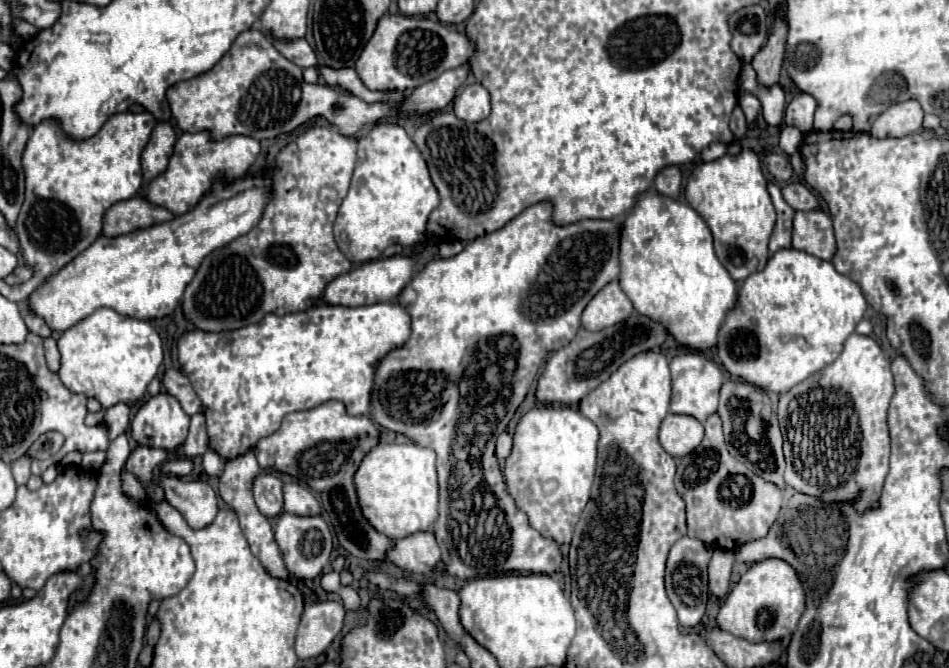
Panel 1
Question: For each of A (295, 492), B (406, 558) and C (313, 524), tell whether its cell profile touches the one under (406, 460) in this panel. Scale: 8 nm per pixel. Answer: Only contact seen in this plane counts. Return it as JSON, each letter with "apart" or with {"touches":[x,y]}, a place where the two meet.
{"A":"apart","B":{"touches":[412,534]},"C":"apart"}

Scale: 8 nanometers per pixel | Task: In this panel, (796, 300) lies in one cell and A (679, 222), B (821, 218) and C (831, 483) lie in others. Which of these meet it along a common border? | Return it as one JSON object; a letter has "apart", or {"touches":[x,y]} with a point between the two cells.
{"A":{"touches":[726,316]},"B":{"touches":[810,253]},"C":{"touches":[821,369]}}

